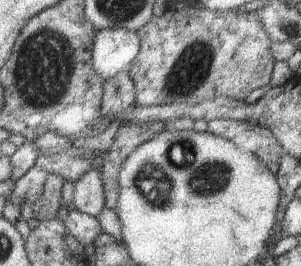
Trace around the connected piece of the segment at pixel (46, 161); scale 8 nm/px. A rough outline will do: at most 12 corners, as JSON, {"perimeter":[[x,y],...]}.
{"perimeter":[[67,153],[41,154],[36,166],[75,185],[93,167],[104,168],[95,159]]}

